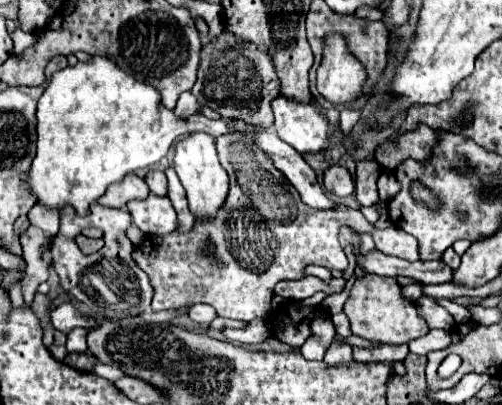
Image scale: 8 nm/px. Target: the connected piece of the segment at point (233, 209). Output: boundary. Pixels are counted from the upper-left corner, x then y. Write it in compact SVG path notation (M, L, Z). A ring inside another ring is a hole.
M226 134L216 138L216 148L220 156L220 164L230 176L230 190L228 198L218 210L218 214L210 220L206 218L196 218L194 228L188 234L166 234L166 236L148 236L142 246L134 248L132 258L134 262L148 274L150 284L154 288L154 298L152 298L152 308L154 310L180 310L180 308L190 308L194 304L210 304L216 308L218 316L224 318L234 318L234 320L244 320L250 322L252 318L268 318L272 306L272 288L282 282L282 280L300 280L304 278L304 268L308 264L318 264L324 268L336 268L344 270L346 268L346 254L338 242L338 230L340 226L354 226L360 232L372 234L375 247L390 254L398 256L410 262L418 260L418 242L398 226L390 226L386 230L376 230L372 224L366 222L360 210L340 206L336 210L312 210L306 206L296 190L292 190L290 182L260 154L258 148L248 142L242 134ZM206 242L214 244L214 258L210 260L204 258Z

